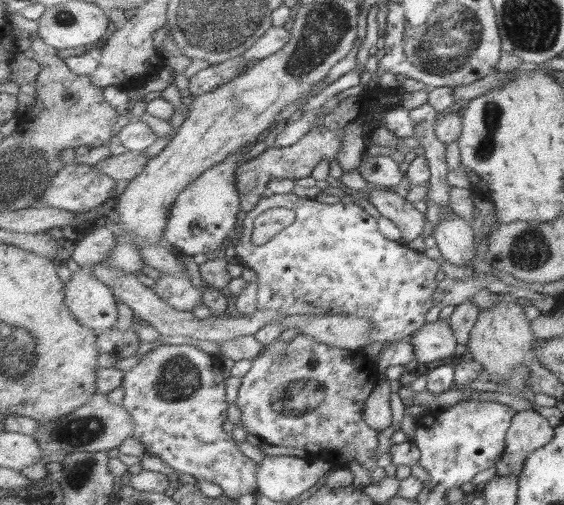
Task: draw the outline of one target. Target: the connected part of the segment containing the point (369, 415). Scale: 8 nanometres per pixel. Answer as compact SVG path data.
M381 377L377 387L366 401L364 417L371 427L382 432L388 426L392 426L392 402L390 392L395 388L394 383Z

